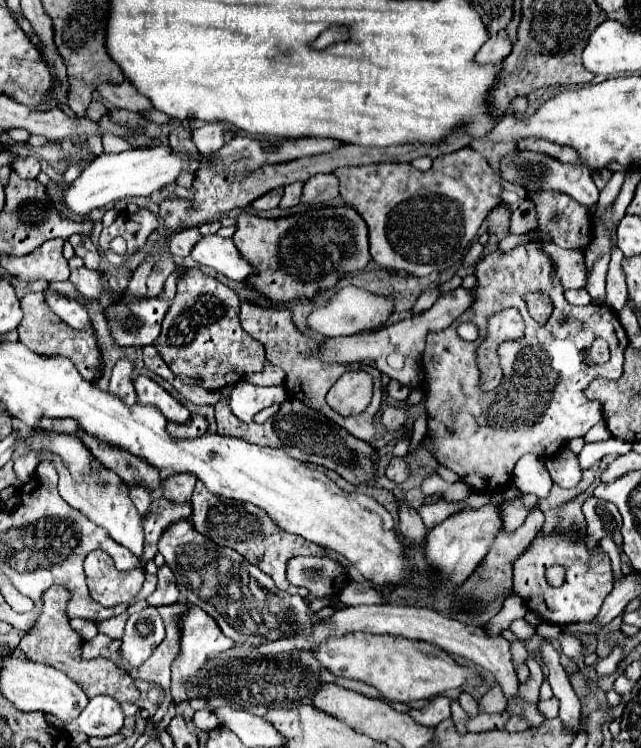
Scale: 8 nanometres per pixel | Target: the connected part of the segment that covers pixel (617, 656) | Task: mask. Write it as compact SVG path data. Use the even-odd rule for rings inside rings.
M615 646L613 652L597 664L597 672L599 672L599 676L613 674L615 668L617 668L617 664L619 664L623 658L625 658L625 650L623 650L623 646Z

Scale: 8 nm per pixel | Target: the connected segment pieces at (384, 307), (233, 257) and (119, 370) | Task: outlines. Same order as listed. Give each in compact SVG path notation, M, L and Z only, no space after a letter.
M349 286L349 288L341 288L331 298L331 302L327 306L317 308L309 316L309 326L311 326L311 330L325 334L325 336L351 336L351 334L357 334L357 332L363 332L363 330L383 326L385 320L391 314L391 308L393 308L393 304L387 298L369 294L369 292L355 288L355 286Z
M219 234L201 236L201 240L191 250L191 258L197 264L209 266L235 282L241 282L251 274L251 266L247 266L247 260L241 258L233 240L221 238Z
M121 358L115 364L113 376L111 376L111 382L109 382L109 394L117 396L125 404L135 404L135 390L133 390L133 382L131 382L131 370L133 370L131 360Z

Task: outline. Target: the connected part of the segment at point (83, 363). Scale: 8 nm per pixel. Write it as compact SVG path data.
M43 292L27 294L21 300L21 310L23 310L23 320L17 328L21 344L25 344L29 350L33 350L41 356L65 356L65 358L73 360L73 364L77 366L77 370L83 378L95 380L95 372L97 372L97 364L99 364L99 346L97 346L95 330L87 328L87 332L79 332L79 330L67 326L63 320L59 320L59 316L55 316L51 312L49 304L45 302Z

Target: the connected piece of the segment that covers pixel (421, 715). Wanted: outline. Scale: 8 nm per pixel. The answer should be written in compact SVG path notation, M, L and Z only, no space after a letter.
M439 696L435 698L433 702L429 702L427 706L423 706L423 710L411 710L411 718L415 722L419 722L421 726L427 726L427 728L437 728L439 722L451 718L451 698L447 696Z

